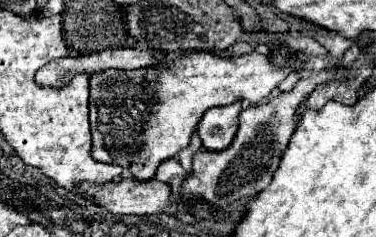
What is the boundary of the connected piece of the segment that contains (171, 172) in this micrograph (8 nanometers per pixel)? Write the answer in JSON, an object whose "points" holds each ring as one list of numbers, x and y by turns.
{"points":[[176,158,162,162,156,170,156,180,168,182,172,186,174,194,180,194,180,188,182,188,182,182,186,180,186,176,188,176,188,172,182,170,182,166,176,162]]}

